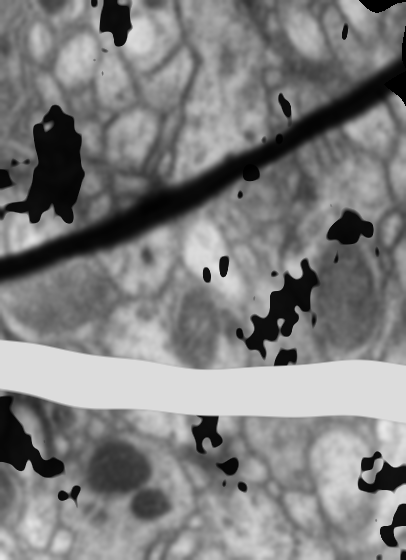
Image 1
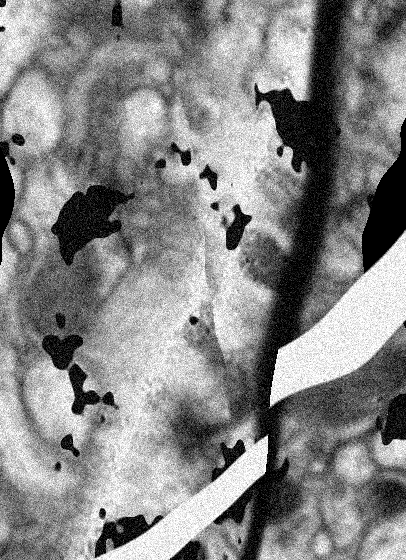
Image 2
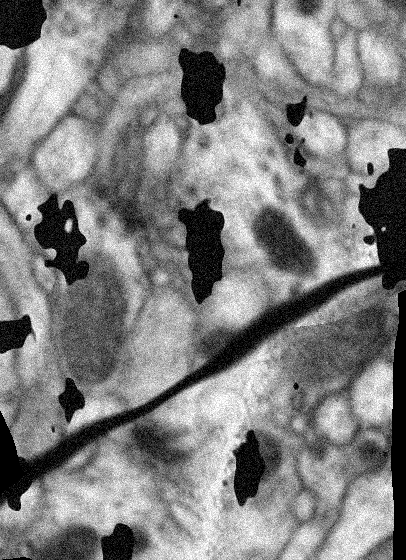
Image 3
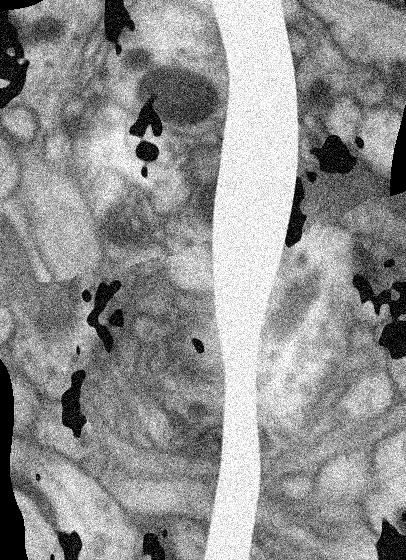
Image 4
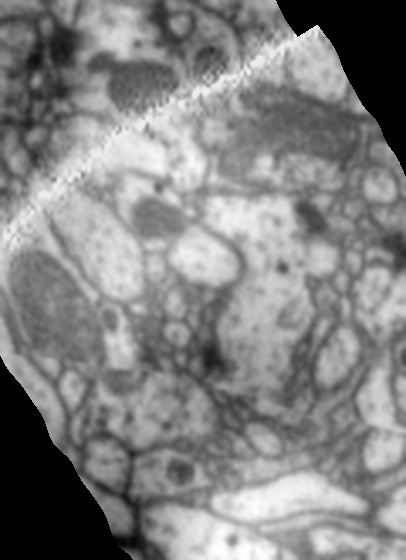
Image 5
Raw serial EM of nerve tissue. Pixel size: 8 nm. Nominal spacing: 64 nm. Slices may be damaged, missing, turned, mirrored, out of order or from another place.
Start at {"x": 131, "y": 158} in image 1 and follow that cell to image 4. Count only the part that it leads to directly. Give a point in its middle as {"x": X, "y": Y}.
{"x": 372, "y": 393}

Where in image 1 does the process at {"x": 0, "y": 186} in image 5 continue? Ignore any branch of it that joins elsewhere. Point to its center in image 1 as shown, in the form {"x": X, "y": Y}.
{"x": 305, "y": 512}

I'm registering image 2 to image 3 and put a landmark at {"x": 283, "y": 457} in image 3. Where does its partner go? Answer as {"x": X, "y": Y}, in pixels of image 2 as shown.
{"x": 306, "y": 498}

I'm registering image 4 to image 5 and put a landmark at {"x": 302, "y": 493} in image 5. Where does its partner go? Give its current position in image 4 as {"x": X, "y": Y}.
{"x": 187, "y": 498}

